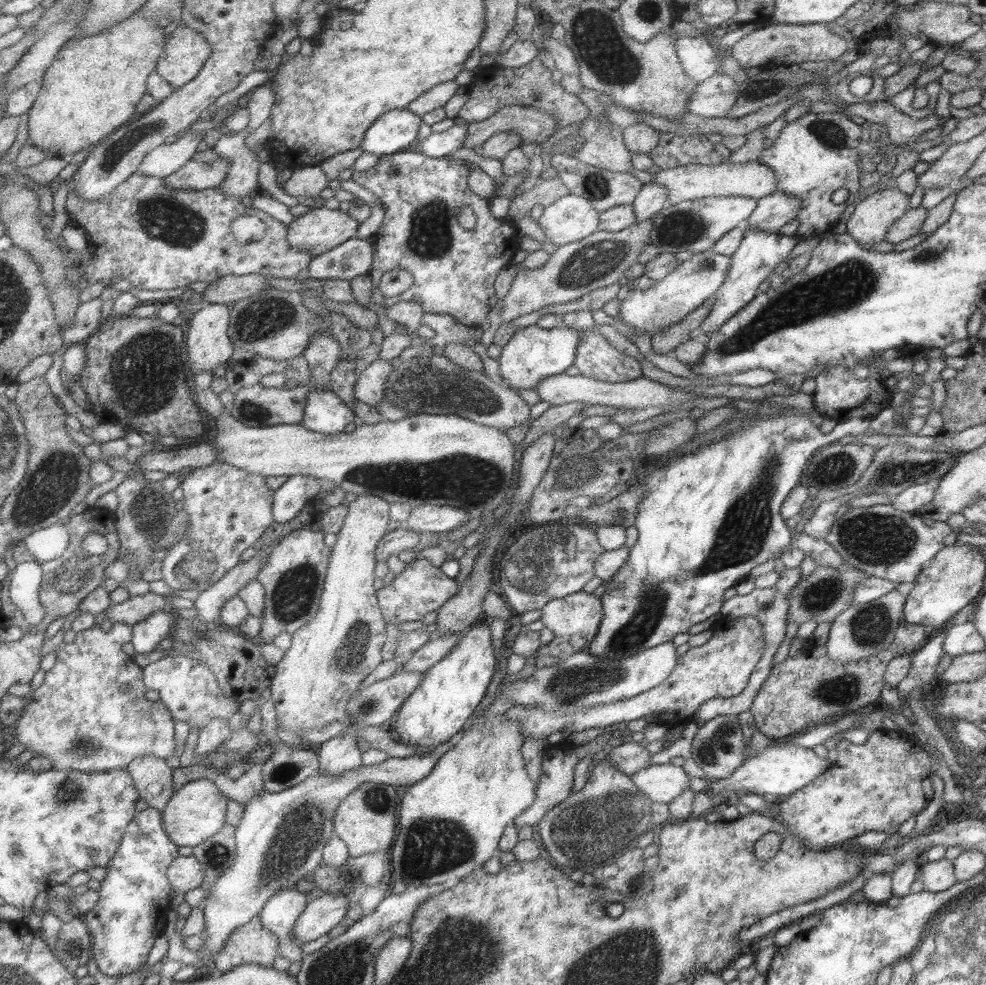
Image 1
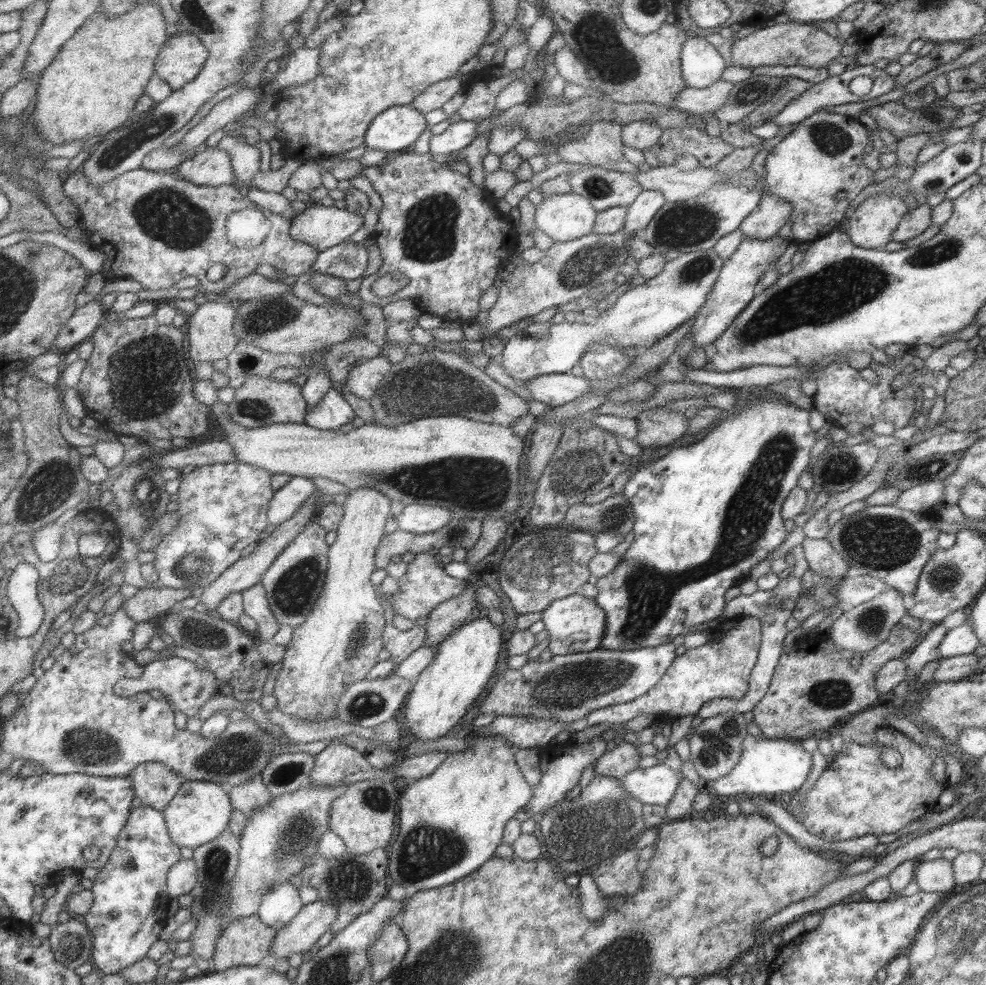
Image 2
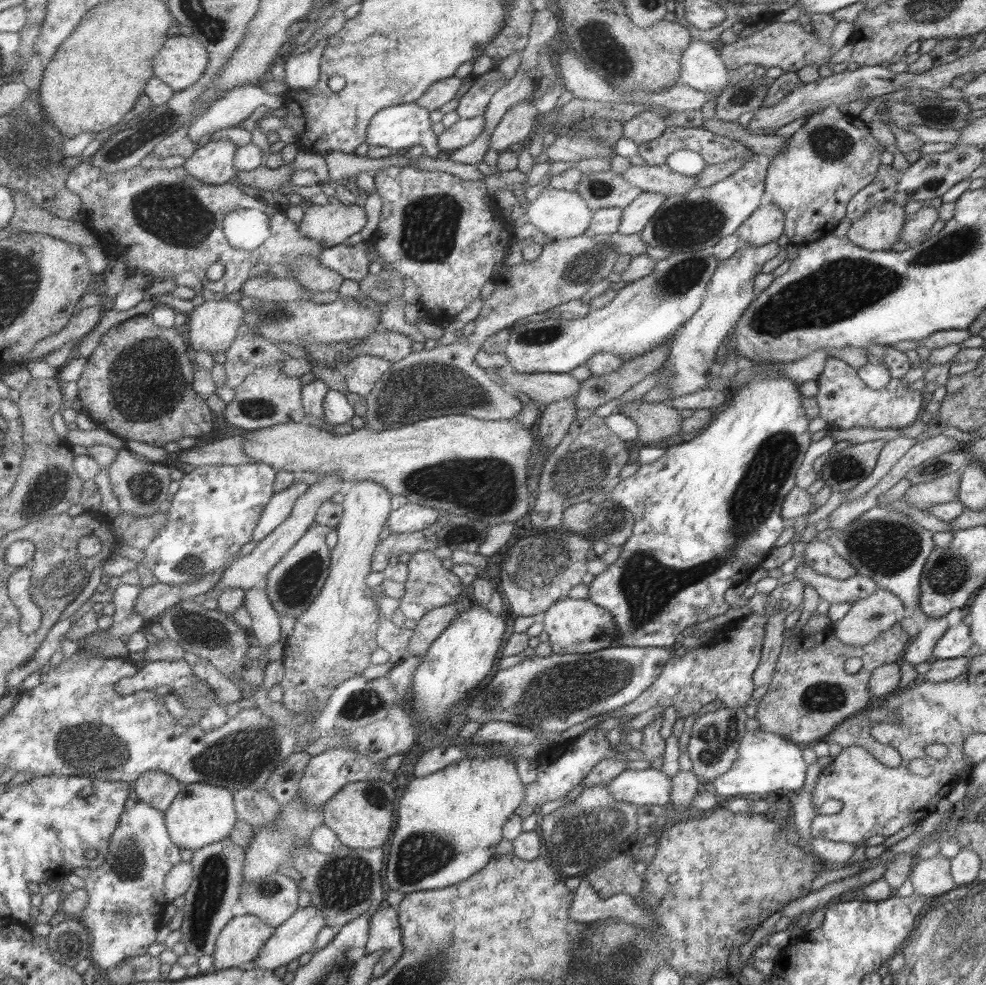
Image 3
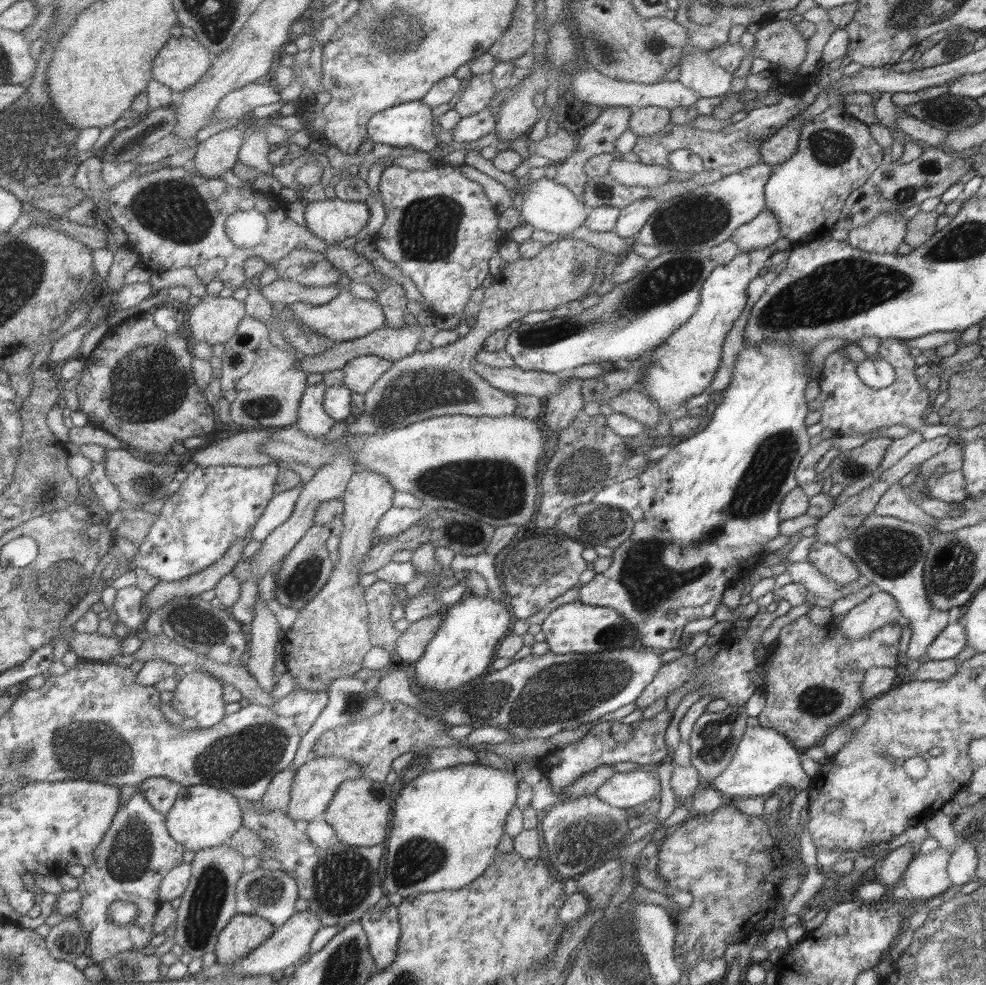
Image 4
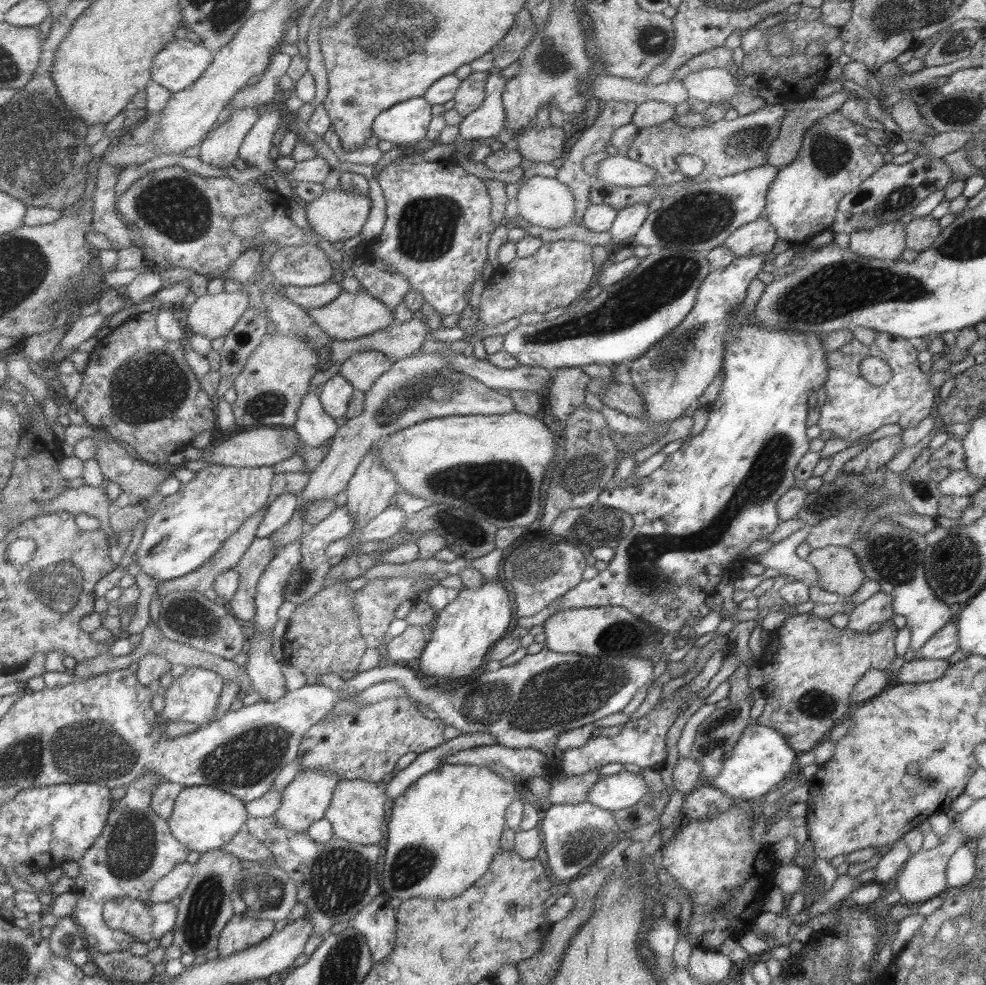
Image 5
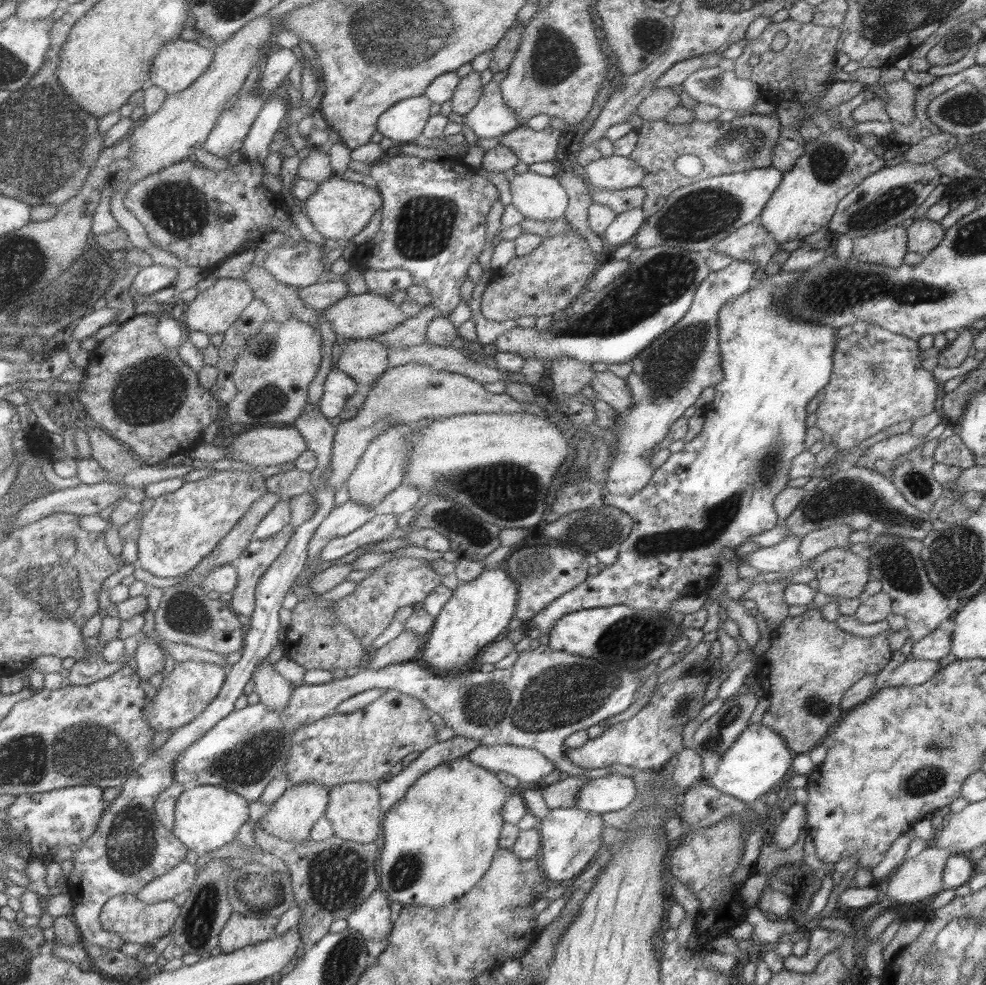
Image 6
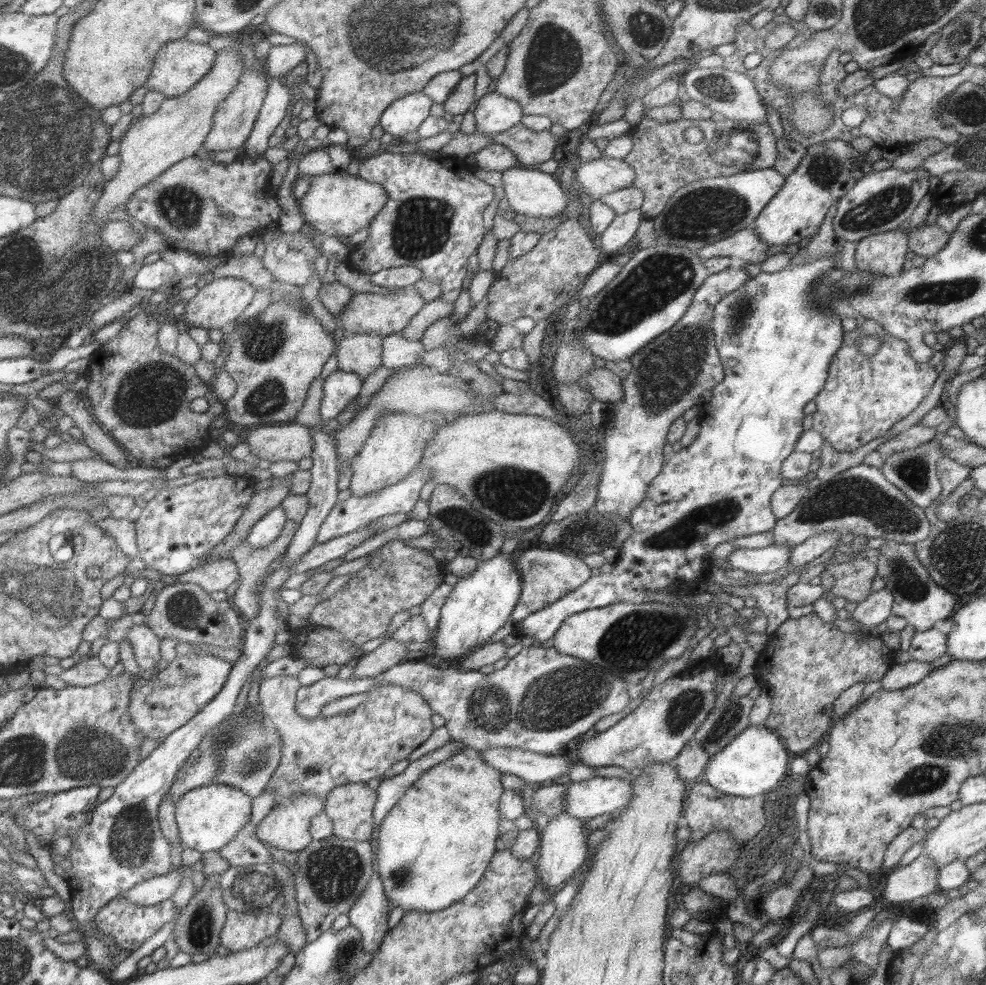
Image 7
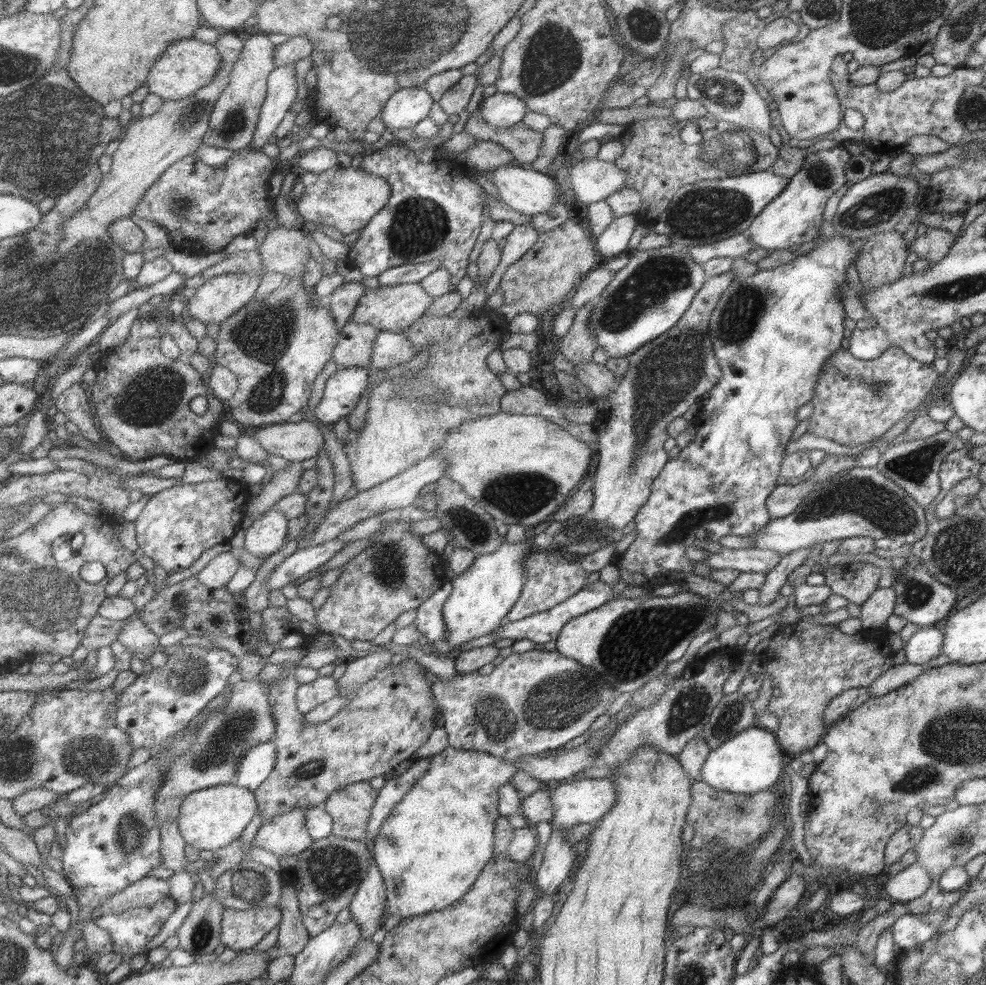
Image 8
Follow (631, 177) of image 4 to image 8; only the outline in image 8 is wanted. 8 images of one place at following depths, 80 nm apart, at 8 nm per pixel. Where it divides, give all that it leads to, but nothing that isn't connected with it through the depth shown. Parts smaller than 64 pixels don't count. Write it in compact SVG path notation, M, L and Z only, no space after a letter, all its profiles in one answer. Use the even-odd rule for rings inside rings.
M597 157L574 163L568 174L575 200L586 205L604 200L620 190L626 178L626 170L615 166L613 161L603 161Z

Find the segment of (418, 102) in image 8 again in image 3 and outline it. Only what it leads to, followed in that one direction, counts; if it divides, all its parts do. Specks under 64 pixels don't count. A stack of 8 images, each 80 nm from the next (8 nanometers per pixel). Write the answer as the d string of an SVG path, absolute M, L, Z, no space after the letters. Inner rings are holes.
M414 102L388 106L378 110L368 122L366 128L366 143L371 146L383 146L394 152L404 151L411 146L421 144L424 154L434 159L442 157L436 148L436 136L431 131L432 122L429 119L429 110L421 108Z

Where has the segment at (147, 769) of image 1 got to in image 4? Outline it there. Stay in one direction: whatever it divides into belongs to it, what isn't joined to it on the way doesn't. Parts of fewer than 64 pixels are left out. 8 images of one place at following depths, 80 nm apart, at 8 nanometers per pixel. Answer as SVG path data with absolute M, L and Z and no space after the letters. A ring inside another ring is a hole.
M152 776L138 784L138 792L157 812L165 814L176 799L180 784L162 776Z

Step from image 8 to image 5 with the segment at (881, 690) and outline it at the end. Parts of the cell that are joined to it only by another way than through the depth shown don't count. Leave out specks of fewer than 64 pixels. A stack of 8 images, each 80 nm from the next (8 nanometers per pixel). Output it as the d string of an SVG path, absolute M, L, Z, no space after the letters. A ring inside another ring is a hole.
M914 658L912 661L904 662L903 666L897 670L895 680L897 684L915 684L937 680L945 675L948 666L943 659L921 659Z

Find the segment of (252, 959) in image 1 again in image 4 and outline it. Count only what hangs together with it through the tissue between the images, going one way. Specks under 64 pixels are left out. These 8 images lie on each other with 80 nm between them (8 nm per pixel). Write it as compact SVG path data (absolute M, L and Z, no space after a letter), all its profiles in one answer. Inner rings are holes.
M235 914L219 932L213 961L217 964L233 964L247 953L259 947L276 927L259 915Z

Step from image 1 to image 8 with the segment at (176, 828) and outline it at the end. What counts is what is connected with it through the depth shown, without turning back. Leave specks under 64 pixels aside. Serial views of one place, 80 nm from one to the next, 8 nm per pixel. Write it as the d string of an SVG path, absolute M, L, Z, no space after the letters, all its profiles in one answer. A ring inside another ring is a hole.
M233 782L202 788L187 794L179 805L176 816L178 831L183 840L197 850L216 851L237 839L257 810L253 791Z

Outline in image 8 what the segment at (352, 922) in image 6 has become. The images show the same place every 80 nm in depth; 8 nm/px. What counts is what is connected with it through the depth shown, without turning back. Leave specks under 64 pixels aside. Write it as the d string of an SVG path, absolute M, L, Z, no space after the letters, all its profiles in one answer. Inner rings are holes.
M372 863L349 904L350 918L359 927L362 940L370 940L371 936L382 927L385 898L383 878L377 866Z

